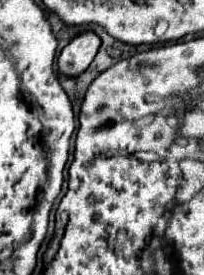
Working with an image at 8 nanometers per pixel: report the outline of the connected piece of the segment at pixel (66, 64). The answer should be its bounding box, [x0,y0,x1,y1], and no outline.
[59,31,101,77]

